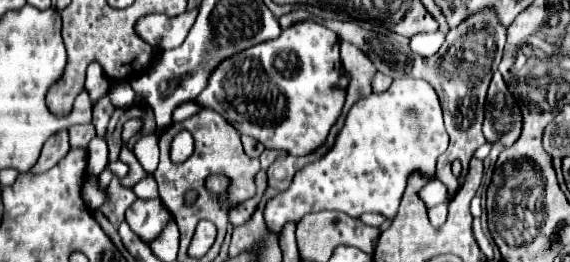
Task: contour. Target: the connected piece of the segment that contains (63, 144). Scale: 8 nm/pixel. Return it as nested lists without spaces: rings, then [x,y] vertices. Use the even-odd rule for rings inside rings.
[[[67,131],[61,133],[61,137],[49,137],[47,143],[41,149],[41,155],[37,159],[37,163],[33,165],[33,169],[29,173],[43,173],[49,171],[65,153],[69,151],[69,137]]]

